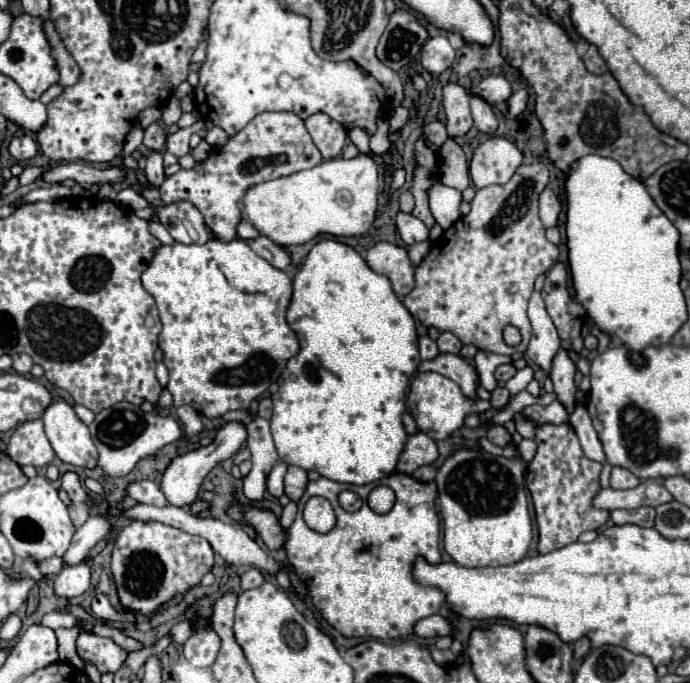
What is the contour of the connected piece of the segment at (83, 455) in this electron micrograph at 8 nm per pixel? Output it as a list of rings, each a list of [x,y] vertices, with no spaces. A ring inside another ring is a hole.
[[[66,400],[50,404],[42,416],[44,432],[56,456],[76,468],[96,468],[98,452],[90,438],[88,426],[76,416]]]

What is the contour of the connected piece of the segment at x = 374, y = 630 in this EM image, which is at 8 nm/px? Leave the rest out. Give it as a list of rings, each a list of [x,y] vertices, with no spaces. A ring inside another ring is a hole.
[[[394,472],[376,484],[350,486],[328,478],[308,482],[304,496],[298,502],[294,524],[286,532],[284,550],[290,566],[306,584],[308,598],[320,610],[322,618],[348,638],[408,638],[414,634],[414,624],[422,618],[438,614],[446,602],[446,594],[434,586],[422,586],[414,580],[412,570],[418,556],[428,564],[440,564],[440,520],[436,509],[436,484],[420,482],[408,474]],[[380,484],[392,484],[396,504],[388,514],[376,514],[364,506],[356,512],[346,512],[338,506],[338,494],[352,490],[368,498],[370,490]],[[310,496],[324,496],[336,512],[336,528],[328,534],[312,532],[302,520],[302,508]]]

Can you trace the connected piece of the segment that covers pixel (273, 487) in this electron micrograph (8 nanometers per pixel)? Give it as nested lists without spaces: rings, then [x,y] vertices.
[[[278,462],[267,478],[267,489],[269,493],[279,498],[284,494],[284,476],[286,474],[288,464],[285,462]]]

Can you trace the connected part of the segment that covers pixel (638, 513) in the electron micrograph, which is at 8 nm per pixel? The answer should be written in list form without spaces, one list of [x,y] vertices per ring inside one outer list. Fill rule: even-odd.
[[[642,506],[636,510],[614,510],[612,514],[612,522],[622,526],[622,524],[638,524],[642,528],[652,528],[654,526],[654,508],[650,506]]]

